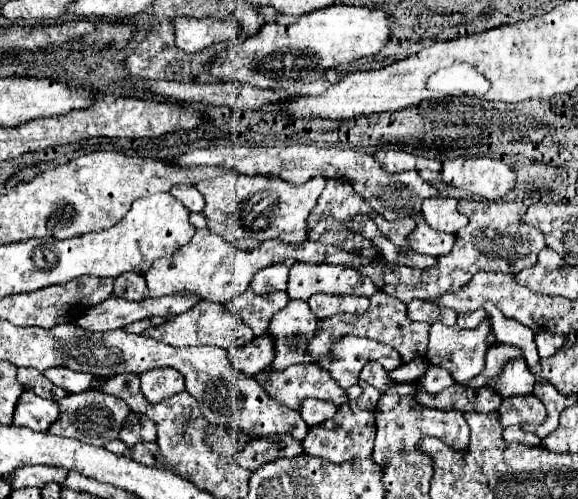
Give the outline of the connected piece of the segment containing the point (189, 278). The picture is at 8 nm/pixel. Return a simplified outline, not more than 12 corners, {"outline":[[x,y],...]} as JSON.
{"outline":[[196,230],[146,272],[152,298],[196,294],[226,304],[284,260],[358,266],[368,258],[320,242],[266,240],[234,250]]}

